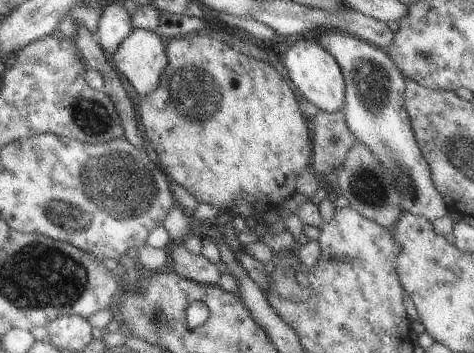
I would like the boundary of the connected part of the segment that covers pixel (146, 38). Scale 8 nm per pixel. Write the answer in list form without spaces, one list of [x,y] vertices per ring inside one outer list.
[[[138,27],[124,38],[110,61],[144,98],[160,85],[167,66],[166,48],[158,32]]]

